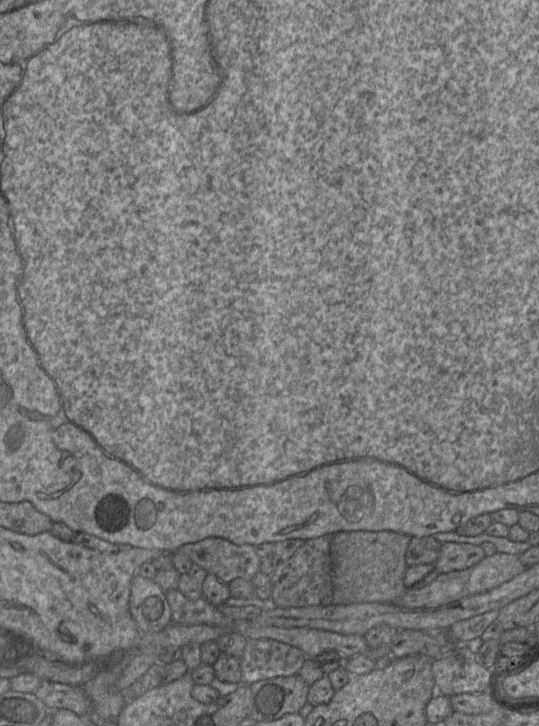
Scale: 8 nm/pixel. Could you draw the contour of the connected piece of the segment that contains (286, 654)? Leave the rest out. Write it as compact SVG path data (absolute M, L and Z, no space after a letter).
M247 639L239 660L242 684L297 675L307 656L302 650L271 639Z

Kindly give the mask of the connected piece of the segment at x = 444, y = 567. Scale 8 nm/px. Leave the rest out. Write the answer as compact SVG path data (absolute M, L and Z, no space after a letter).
M441 543L439 556L434 563L440 574L468 569L486 557L479 545L470 543Z

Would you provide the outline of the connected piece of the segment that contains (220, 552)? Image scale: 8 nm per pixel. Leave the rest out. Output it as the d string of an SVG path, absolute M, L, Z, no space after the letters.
M221 537L188 543L175 552L183 553L226 584L237 578L250 581L260 570L261 558L254 545L237 545Z

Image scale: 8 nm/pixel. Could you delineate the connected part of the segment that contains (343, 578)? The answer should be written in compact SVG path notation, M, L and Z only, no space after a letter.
M339 531L333 534L323 535L323 536L329 536L330 538L330 553L331 553L332 568L333 568L333 592L332 592L333 604L343 604L344 605L344 604L354 604L354 603L383 603L383 604L397 604L398 603L398 600L403 596L403 594L407 590L405 583L404 583L404 576L408 568L406 561L405 561L405 555L406 555L406 550L409 545L409 542L412 538L411 536L398 533L398 532L394 532L394 531Z

